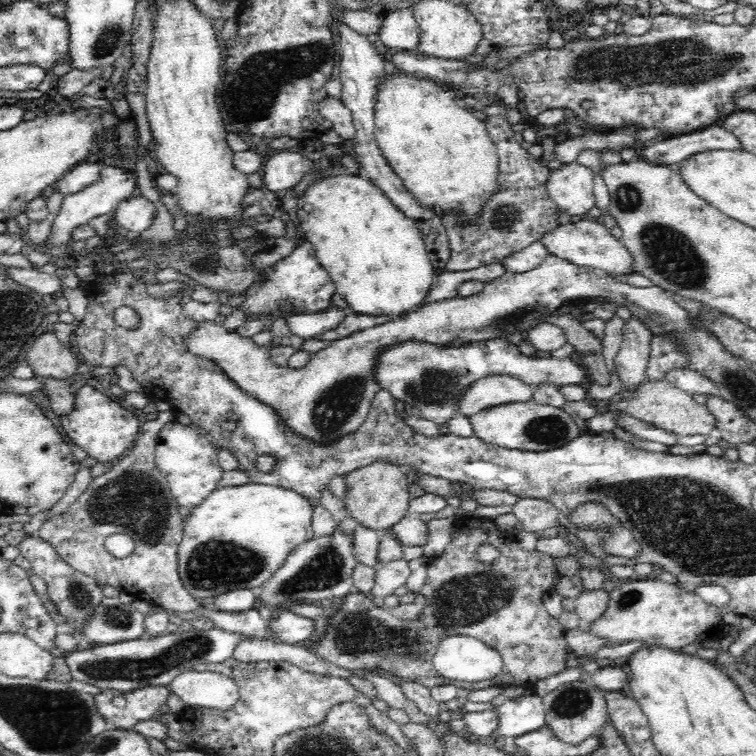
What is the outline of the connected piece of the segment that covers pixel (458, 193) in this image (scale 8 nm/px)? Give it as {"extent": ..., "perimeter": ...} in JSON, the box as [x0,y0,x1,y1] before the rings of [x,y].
{"extent":[374,70,501,231],"perimeter":[[[390,70],[386,84],[378,92],[374,134],[378,148],[410,200],[422,211],[433,213],[442,222],[451,220],[454,226],[466,231],[477,228],[489,203],[501,192],[499,154],[485,121],[474,117],[471,109],[458,106],[454,101],[456,93],[443,87],[428,78]]]}

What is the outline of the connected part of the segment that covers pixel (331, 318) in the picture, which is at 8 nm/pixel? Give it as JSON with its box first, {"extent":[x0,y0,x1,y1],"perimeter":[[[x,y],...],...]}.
{"extent":[288,304,353,338],"perimeter":[[[328,304],[322,310],[312,311],[310,313],[298,314],[292,319],[288,320],[288,326],[293,329],[294,335],[301,338],[312,338],[326,332],[335,330],[346,318],[352,314],[353,311],[347,305],[346,308],[340,308],[336,304]]]}

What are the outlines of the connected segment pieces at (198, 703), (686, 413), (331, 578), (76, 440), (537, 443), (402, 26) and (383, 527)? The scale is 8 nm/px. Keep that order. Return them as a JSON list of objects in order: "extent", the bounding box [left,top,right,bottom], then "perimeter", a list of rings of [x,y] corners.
[{"extent":[168,668,238,710],"perimeter":[[[207,668],[178,672],[168,688],[187,706],[228,710],[238,702],[238,688],[234,681]]]},{"extent":[626,378,716,437],"perimeter":[[[663,378],[646,381],[638,390],[634,400],[628,404],[626,412],[630,413],[640,421],[650,423],[656,428],[670,432],[674,435],[707,437],[716,433],[716,416],[710,413],[704,404],[697,404],[690,393],[666,382]]]},{"extent":[255,530,358,615],"perimeter":[[[335,530],[330,538],[315,538],[296,548],[272,578],[255,593],[255,606],[266,606],[274,615],[294,604],[320,605],[324,600],[345,598],[356,591],[354,568],[358,562],[351,555],[351,544]]]},{"extent":[61,380,140,465],"perimeter":[[[83,380],[75,386],[73,393],[76,410],[70,414],[70,418],[61,419],[66,436],[74,446],[78,446],[98,464],[115,465],[137,442],[140,436],[140,418],[134,414],[133,408],[121,406],[117,400],[103,395]]]},{"extent":[469,398,583,452],"perimeter":[[[532,398],[500,406],[493,406],[469,419],[473,436],[490,446],[514,451],[544,452],[560,448],[583,433],[581,422],[564,410],[553,406],[538,404]]]},{"extent":[379,3,419,50],"perimeter":[[[404,3],[382,18],[379,39],[394,50],[412,50],[419,42],[419,24],[414,15],[415,5]]]},{"extent":[343,464,410,532],"perimeter":[[[370,464],[348,472],[345,476],[343,503],[359,526],[374,532],[390,531],[409,513],[410,493],[404,469],[394,464]]]}]

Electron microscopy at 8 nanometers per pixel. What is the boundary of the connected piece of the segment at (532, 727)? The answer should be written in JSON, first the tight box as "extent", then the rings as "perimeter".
{"extent":[491,694,546,741],"perimeter":[[[533,694],[506,701],[495,708],[498,724],[492,732],[491,741],[498,738],[513,738],[530,734],[545,725],[546,713],[542,698]]]}

